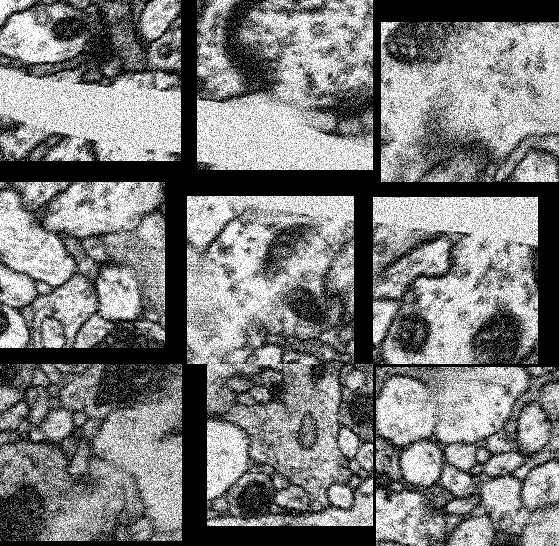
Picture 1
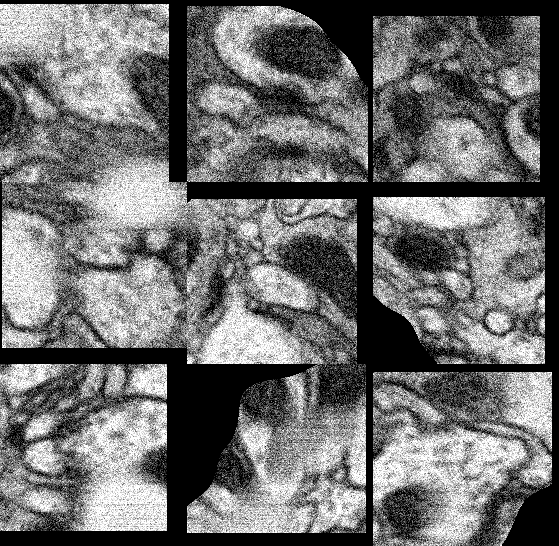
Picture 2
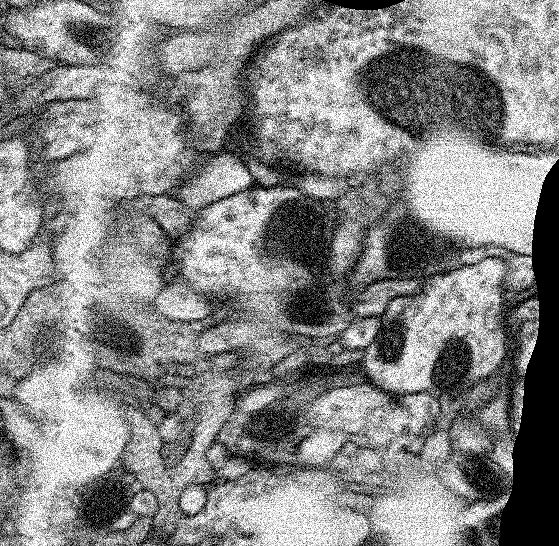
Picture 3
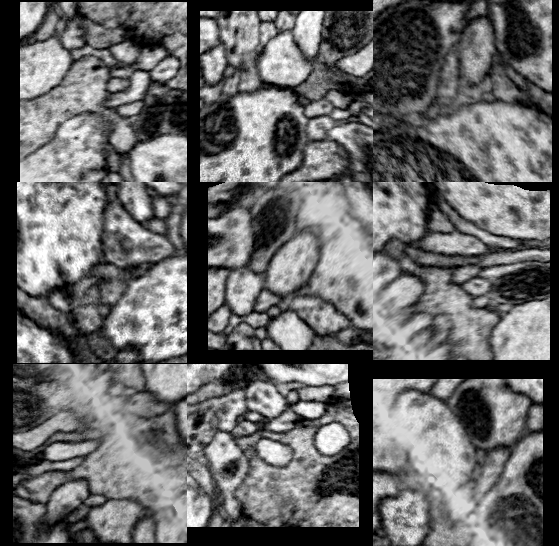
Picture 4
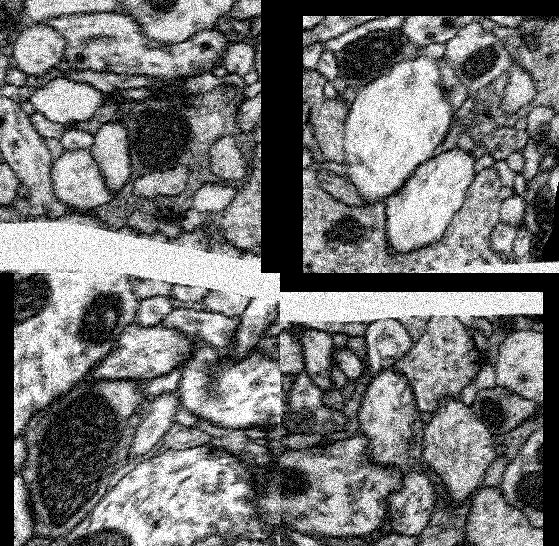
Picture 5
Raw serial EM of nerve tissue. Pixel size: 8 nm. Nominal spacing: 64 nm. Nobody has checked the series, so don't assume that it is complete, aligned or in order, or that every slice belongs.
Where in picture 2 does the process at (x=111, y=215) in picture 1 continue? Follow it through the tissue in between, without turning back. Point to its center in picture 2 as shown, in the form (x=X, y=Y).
(x=139, y=310)

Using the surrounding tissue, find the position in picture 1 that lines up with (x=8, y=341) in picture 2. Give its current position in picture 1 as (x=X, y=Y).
(x=69, y=297)

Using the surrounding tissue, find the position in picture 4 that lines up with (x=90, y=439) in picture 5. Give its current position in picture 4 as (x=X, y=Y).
(x=408, y=50)

